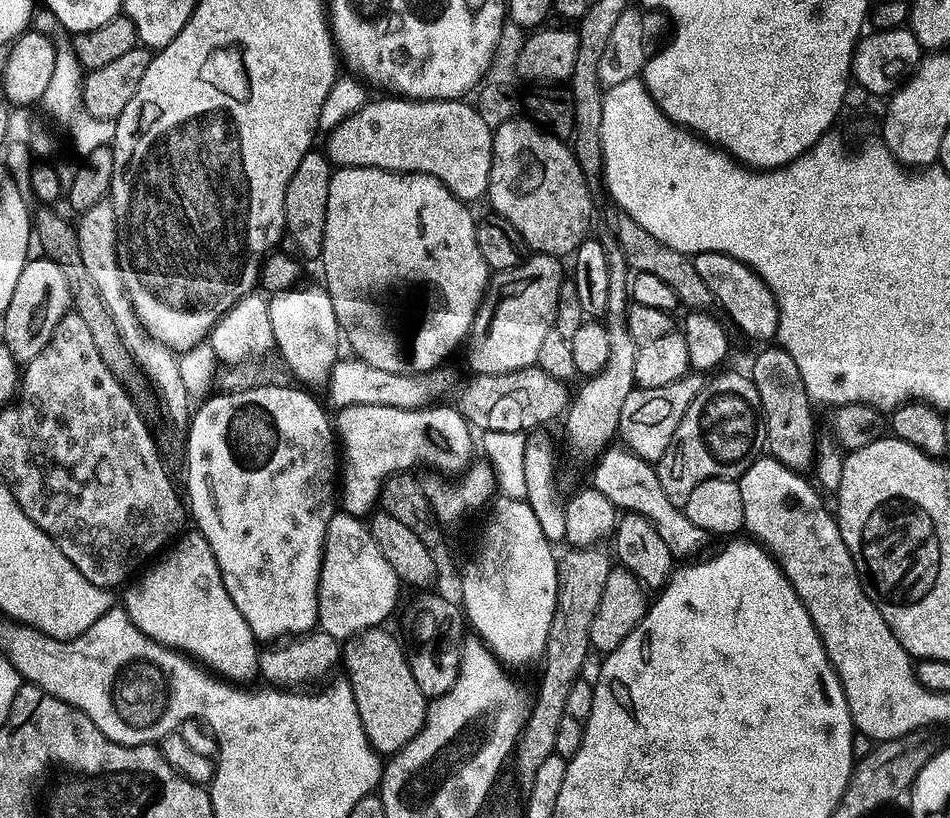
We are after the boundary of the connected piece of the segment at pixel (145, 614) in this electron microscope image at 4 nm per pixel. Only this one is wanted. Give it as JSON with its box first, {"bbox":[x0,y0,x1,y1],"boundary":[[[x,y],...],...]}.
{"bbox":[126,530,261,686],"boundary":[[[199,530],[190,532],[181,535],[171,545],[170,551],[159,561],[161,564],[141,582],[140,589],[132,596],[132,605],[127,605],[126,611],[138,630],[154,642],[183,652],[209,672],[237,686],[247,685],[252,682],[248,680],[257,679],[260,670],[261,649],[256,635],[250,630],[246,618],[242,618],[242,610],[234,606],[234,598],[230,598],[230,590],[226,590],[226,582],[222,582],[222,570],[218,566],[218,558],[214,558],[210,542],[206,542]]]}

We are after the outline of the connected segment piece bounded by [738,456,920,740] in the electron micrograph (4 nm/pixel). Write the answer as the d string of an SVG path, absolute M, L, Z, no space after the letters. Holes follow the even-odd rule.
M762 456L755 460L738 480L742 502L744 503L745 531L755 541L767 549L784 571L784 575L792 584L799 600L807 608L810 618L824 643L824 649L836 677L844 687L844 697L848 699L848 709L852 715L855 731L872 740L900 740L919 733L916 726L916 679L917 669L913 657L909 656L898 642L882 614L870 602L860 584L860 575L852 555L841 537L839 521L830 514L821 496L801 473L789 470L784 464L771 456ZM876 684L888 684L888 692L876 700L876 696L868 696Z

